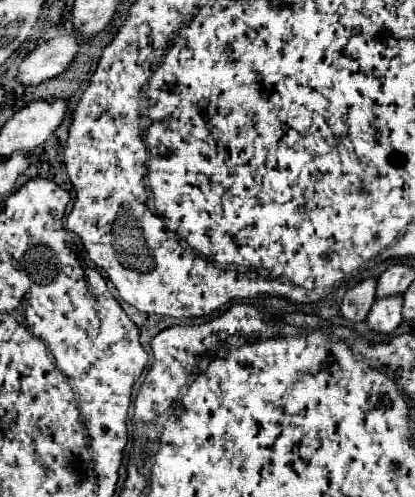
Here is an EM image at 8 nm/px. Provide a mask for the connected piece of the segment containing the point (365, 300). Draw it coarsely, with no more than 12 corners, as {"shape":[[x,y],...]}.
{"shape":[[378,276],[366,278],[346,292],[344,318],[360,322],[376,300]]}

